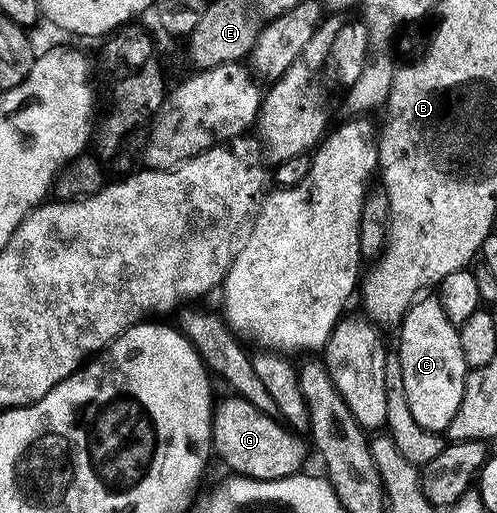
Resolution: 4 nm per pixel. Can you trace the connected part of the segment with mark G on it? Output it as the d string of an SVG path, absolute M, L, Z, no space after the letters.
M237 395L215 406L213 450L235 476L272 482L291 476L289 430Z

